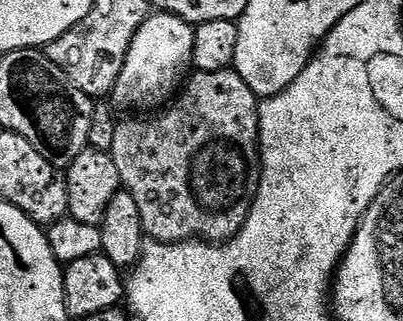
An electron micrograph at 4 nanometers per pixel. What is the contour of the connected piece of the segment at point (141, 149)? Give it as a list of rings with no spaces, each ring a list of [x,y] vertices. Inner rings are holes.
[[[234,69],[196,70],[194,74],[160,119],[147,124],[143,120],[146,118],[135,117],[139,119],[121,124],[111,139],[109,153],[117,165],[120,184],[137,201],[137,209],[141,209],[144,232],[154,242],[206,241],[222,245],[245,225],[259,188],[260,100]]]

